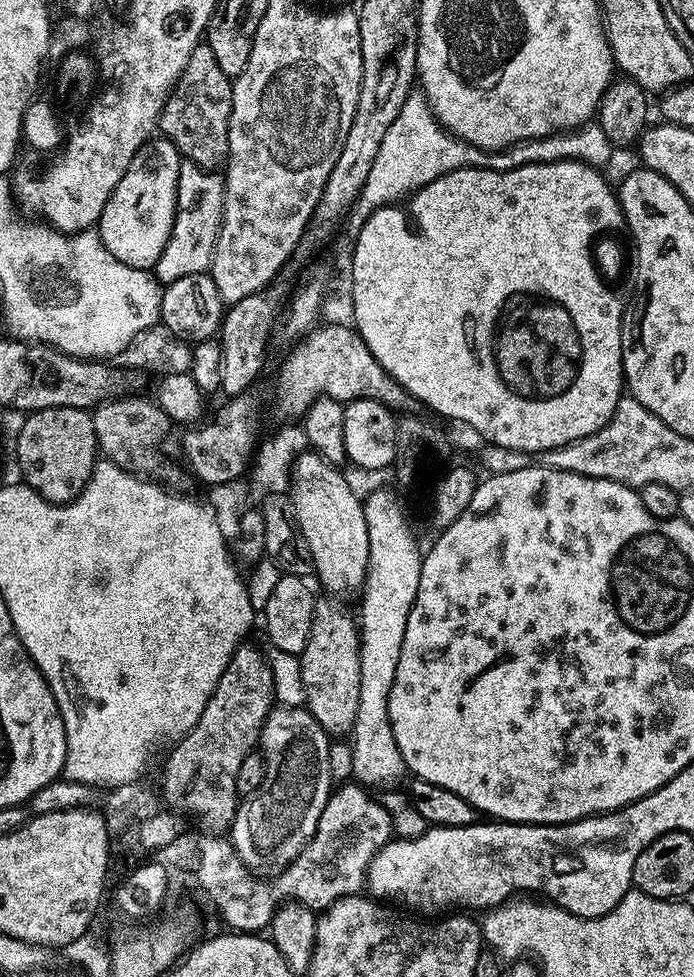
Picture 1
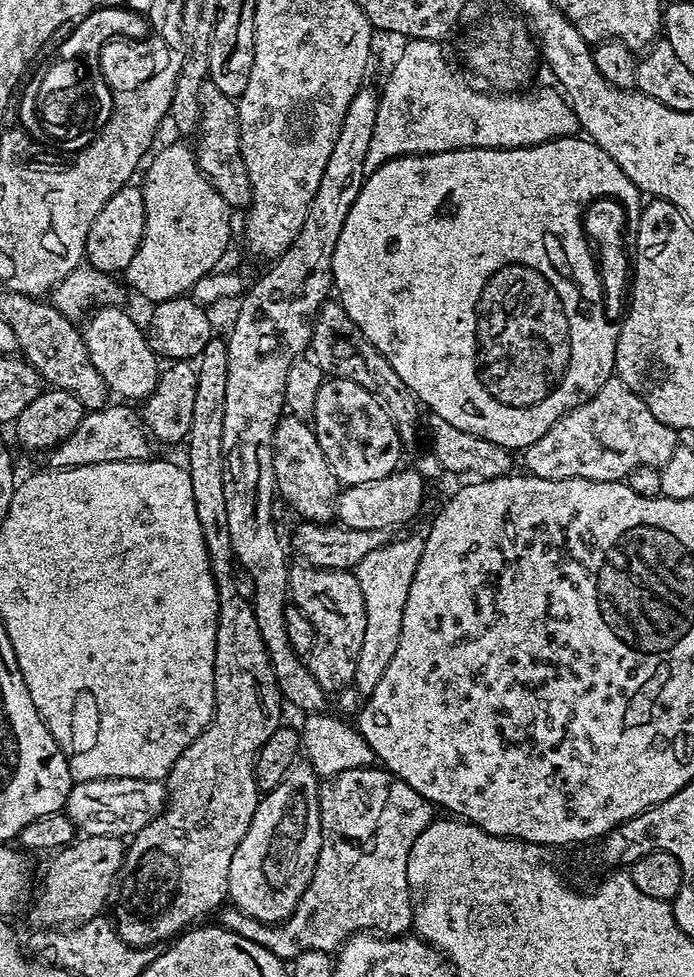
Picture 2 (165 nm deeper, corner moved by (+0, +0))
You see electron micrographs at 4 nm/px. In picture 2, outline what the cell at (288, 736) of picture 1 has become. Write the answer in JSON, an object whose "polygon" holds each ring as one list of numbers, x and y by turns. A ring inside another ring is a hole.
{"polygon":[[297,762,284,775,282,782,260,797,260,805,250,818,250,826,246,834,242,834,242,842,238,842,238,850,234,850,234,858,230,858,230,874,228,875,228,900,231,907,250,919,264,924,282,924,298,906,302,894,312,877,312,871,318,862,318,850,322,846,322,830,320,829,320,786,322,780,307,762]]}

